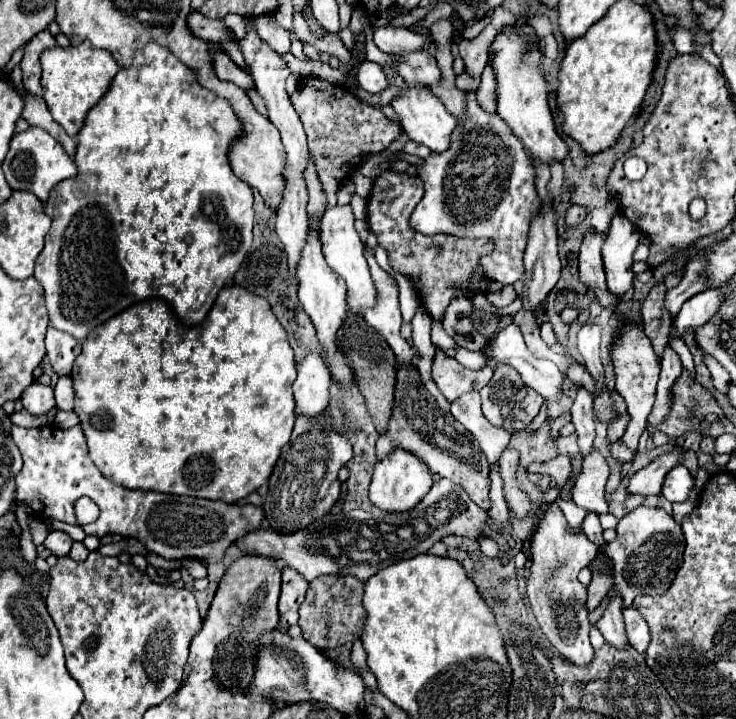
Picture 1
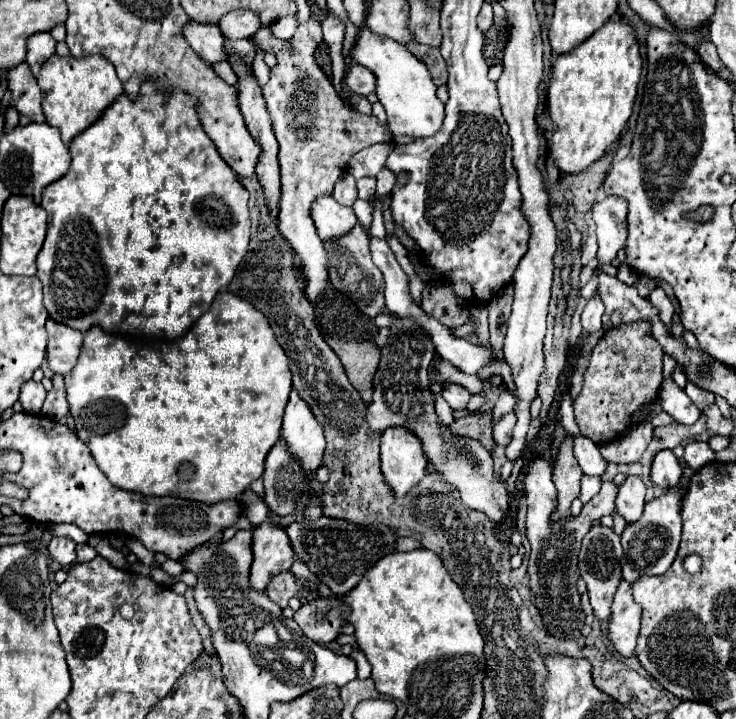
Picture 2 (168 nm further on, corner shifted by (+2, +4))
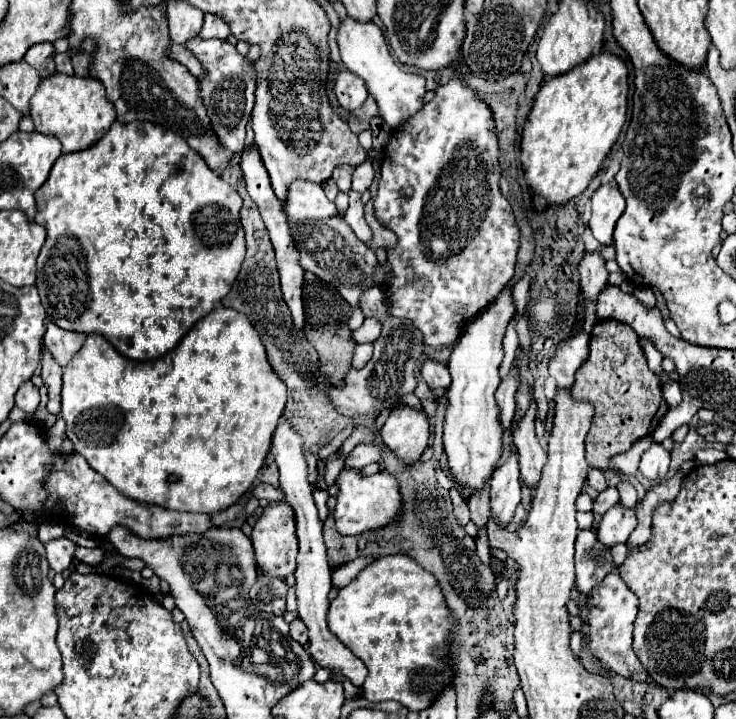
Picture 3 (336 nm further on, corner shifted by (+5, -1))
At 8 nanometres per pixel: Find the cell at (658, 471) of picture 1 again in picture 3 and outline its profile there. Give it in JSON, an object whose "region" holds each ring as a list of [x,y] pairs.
{"region":[[[617,503],[615,507],[611,507],[601,523],[599,523],[599,541],[605,543],[607,547],[613,547],[615,543],[625,543],[631,535],[631,531],[637,525],[637,513],[635,507],[625,507],[621,503]]]}

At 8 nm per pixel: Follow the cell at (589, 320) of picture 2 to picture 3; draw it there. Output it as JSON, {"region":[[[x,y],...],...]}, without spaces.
{"region":[[[585,253],[581,263],[579,263],[579,273],[581,273],[581,293],[587,301],[597,301],[599,293],[607,285],[607,269],[605,261],[599,257],[599,253]]]}

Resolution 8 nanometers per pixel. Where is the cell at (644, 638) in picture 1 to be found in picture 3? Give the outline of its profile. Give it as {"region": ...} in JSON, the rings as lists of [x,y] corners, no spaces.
{"region":[[[617,571],[609,573],[605,581],[593,589],[591,601],[589,601],[589,649],[591,653],[611,671],[635,679],[635,681],[645,681],[647,673],[643,665],[639,665],[631,643],[633,643],[633,621],[637,617],[637,597],[625,581],[619,577]]]}

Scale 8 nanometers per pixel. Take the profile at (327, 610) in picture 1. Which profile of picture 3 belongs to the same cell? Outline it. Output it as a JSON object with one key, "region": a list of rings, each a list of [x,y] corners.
{"region":[[[295,619],[295,621],[291,623],[291,639],[299,641],[301,645],[305,645],[305,643],[309,641],[309,639],[307,639],[307,627],[303,627],[301,619]]]}

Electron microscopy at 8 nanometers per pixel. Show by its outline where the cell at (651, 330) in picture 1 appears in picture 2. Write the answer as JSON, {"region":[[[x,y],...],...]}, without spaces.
{"region":[[[644,320],[606,332],[592,348],[582,392],[574,400],[574,416],[580,432],[598,444],[606,444],[636,426],[634,412],[648,408],[648,404],[658,398],[658,388],[662,384],[662,356],[664,352],[652,338],[650,326]]]}

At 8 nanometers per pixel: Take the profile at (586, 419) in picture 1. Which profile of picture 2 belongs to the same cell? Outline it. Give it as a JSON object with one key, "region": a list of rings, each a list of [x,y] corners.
{"region":[[[574,436],[574,454],[584,474],[602,476],[608,468],[608,462],[598,452],[598,446],[586,436]]]}

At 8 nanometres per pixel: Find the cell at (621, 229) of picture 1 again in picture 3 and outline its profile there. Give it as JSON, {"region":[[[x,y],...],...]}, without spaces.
{"region":[[[609,181],[607,185],[601,185],[593,197],[591,197],[591,219],[589,229],[593,231],[593,237],[603,245],[613,245],[613,229],[619,217],[625,211],[625,199],[617,187],[615,181]]]}

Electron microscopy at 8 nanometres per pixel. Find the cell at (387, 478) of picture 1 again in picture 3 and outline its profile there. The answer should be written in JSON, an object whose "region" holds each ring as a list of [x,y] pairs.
{"region":[[[407,405],[395,409],[395,413],[391,413],[385,425],[381,427],[381,439],[403,465],[413,465],[427,447],[427,415]]]}

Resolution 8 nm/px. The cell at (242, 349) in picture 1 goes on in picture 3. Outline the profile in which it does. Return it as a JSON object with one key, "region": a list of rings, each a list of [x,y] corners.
{"region":[[[217,305],[213,309],[213,313],[205,315],[201,321],[197,321],[197,325],[193,325],[193,329],[183,337],[179,345],[169,355],[155,359],[155,361],[147,361],[147,363],[127,361],[117,351],[107,351],[105,337],[89,335],[85,339],[83,347],[73,357],[73,361],[69,361],[69,365],[63,369],[61,417],[67,423],[67,437],[73,441],[75,451],[81,453],[95,471],[105,475],[107,481],[113,487],[117,487],[117,491],[123,493],[125,497],[129,497],[133,501],[141,501],[141,503],[161,505],[161,507],[175,509],[175,511],[213,515],[213,513],[223,511],[229,505],[233,505],[237,499],[241,499],[251,489],[253,481],[257,479],[259,469],[263,467],[267,451],[271,449],[271,435],[273,435],[273,431],[283,415],[285,401],[287,401],[287,385],[281,381],[281,377],[271,367],[271,363],[267,359],[265,345],[263,345],[259,333],[255,331],[255,327],[251,325],[251,321],[235,309]]]}

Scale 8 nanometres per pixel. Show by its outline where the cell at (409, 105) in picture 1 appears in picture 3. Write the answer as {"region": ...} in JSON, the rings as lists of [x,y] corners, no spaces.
{"region":[[[351,17],[343,19],[341,27],[339,27],[337,43],[341,49],[341,61],[345,63],[345,67],[351,73],[355,73],[357,77],[361,77],[365,81],[369,93],[377,101],[379,115],[383,117],[387,127],[391,127],[393,131],[403,129],[407,125],[407,121],[413,115],[417,115],[425,105],[423,103],[423,97],[427,93],[425,77],[405,71],[403,65],[393,59],[387,39],[375,23],[361,23],[361,21],[353,21]]]}

